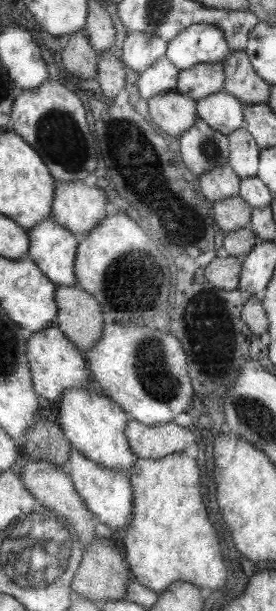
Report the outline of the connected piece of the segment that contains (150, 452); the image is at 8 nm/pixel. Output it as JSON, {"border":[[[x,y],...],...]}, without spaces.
{"border":[[[129,420],[124,430],[137,459],[162,459],[193,443],[193,436],[173,422],[149,426]]]}

